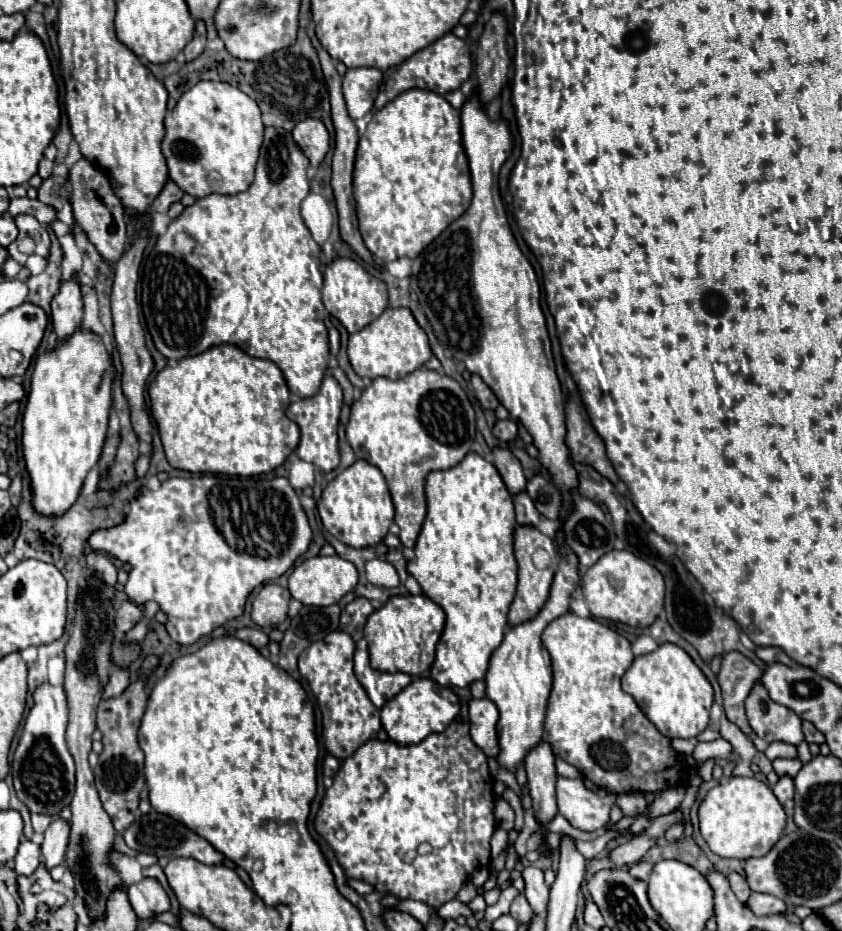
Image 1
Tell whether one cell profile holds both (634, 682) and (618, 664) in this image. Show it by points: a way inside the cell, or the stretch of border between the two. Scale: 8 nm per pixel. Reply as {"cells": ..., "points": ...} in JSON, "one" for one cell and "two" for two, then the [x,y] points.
{"cells":"two","points":[[635,656],[634,662],[622,677],[622,689],[636,700],[644,715],[654,723],[656,729],[671,740]]}

